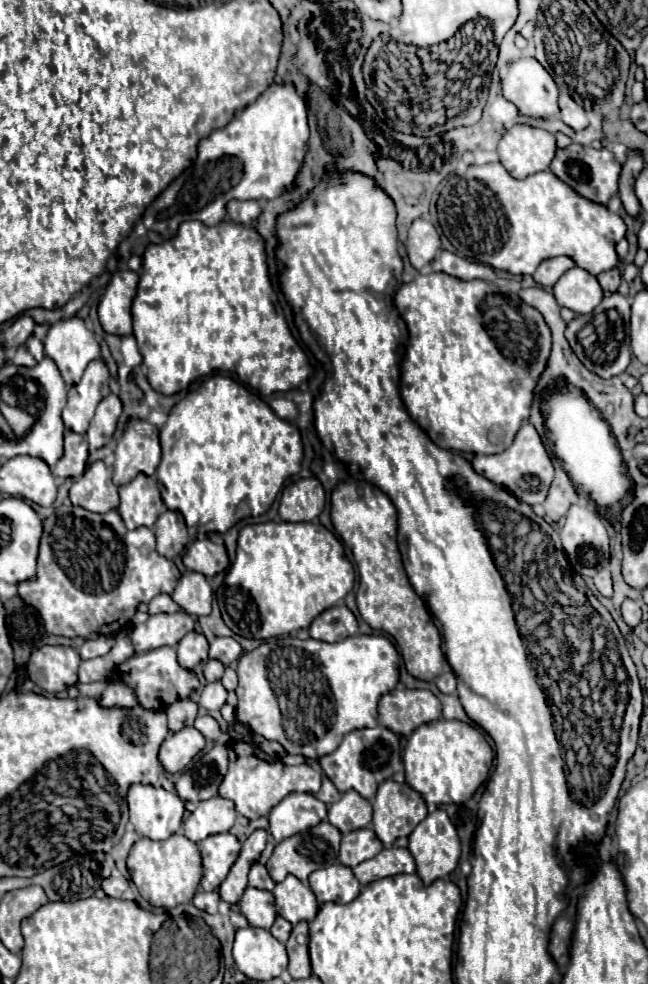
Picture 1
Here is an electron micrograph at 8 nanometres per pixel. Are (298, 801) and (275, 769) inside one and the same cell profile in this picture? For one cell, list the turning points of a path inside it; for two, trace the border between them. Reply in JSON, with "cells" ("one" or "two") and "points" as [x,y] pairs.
{"cells":"two","points":[[268,817],[270,810],[292,792],[307,792],[316,795]]}

